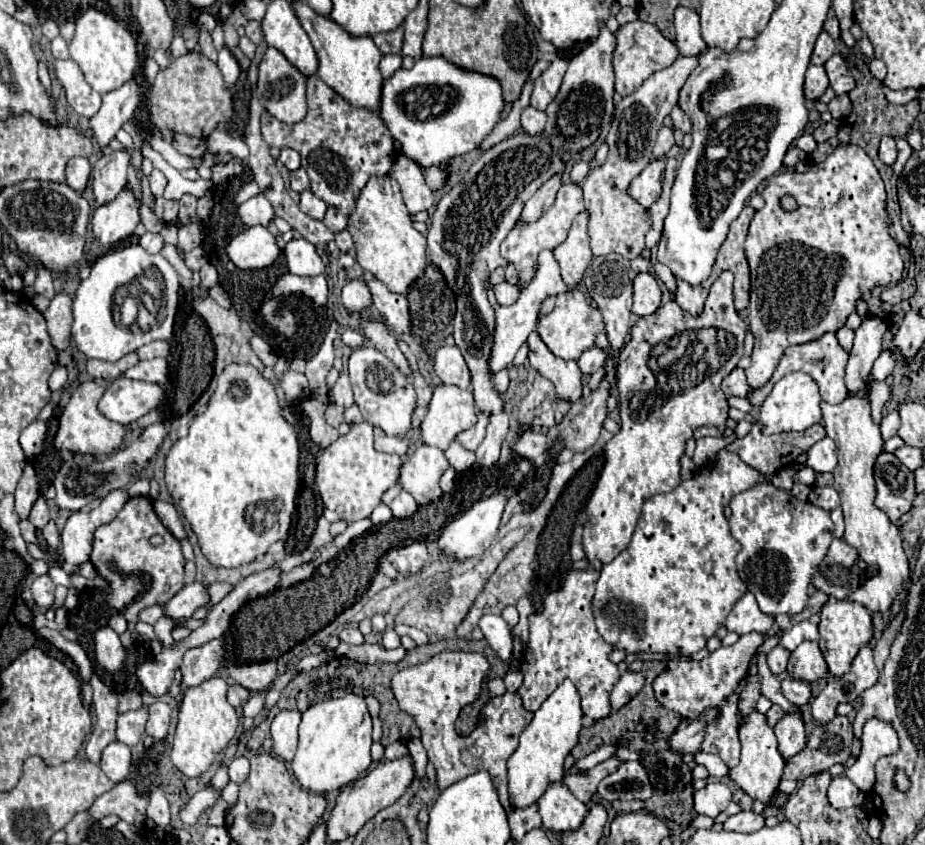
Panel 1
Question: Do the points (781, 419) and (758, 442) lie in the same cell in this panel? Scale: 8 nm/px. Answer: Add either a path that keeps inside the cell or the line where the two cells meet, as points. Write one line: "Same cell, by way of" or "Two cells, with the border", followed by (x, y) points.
Two cells, with the border (757, 421), (763, 425), (763, 433), (767, 435), (804, 433), (804, 430), (819, 423)

